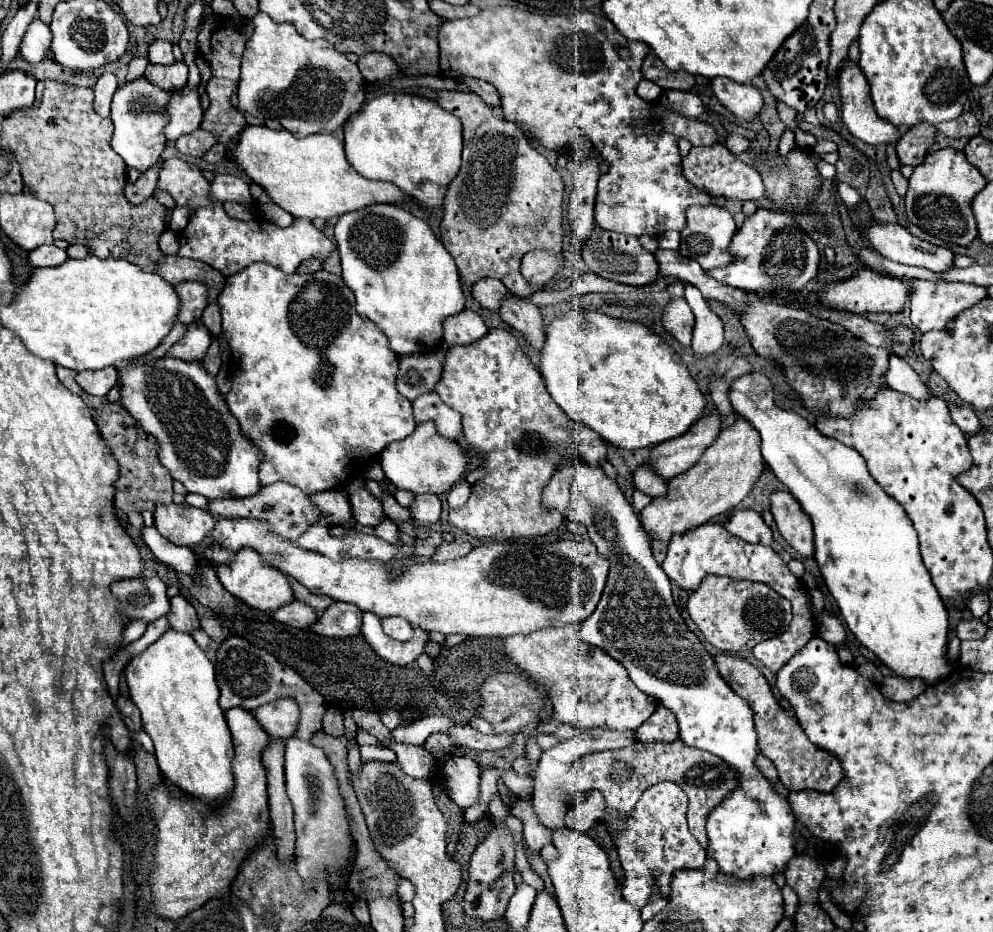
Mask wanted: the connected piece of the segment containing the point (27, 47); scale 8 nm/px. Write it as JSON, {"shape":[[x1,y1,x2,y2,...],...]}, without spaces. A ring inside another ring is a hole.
{"shape":[[34,19,30,23,24,39,22,39,20,55,28,63,36,65,36,63,40,63,46,57,46,53,50,49,50,43,52,43,52,31,50,31,50,27,46,23,42,23,40,19]]}

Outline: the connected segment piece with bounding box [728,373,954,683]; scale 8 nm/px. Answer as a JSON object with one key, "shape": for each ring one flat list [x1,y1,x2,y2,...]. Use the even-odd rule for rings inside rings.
{"shape":[[746,373,730,383,728,399,734,411,748,419,752,427,760,433,762,439,762,457,766,465,776,473,776,477,790,489,798,499,802,509,810,515,814,525,816,541,816,563,822,571,822,577,836,599,840,613,860,641,862,647,872,651,896,677,904,679,922,679,924,683,942,681,952,669,954,661,946,655,948,651,948,611,932,585,930,573,926,571,916,529,910,525,904,509,884,493,884,489,870,479,866,461,858,451,838,443,816,431,804,417,794,411,784,411,774,403,772,381,762,373]]}

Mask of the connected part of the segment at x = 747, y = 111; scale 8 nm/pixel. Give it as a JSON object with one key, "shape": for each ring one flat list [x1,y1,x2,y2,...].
{"shape":[[710,79,712,91,718,101,740,119,754,119,762,109,762,95,750,83,734,83,732,79]]}

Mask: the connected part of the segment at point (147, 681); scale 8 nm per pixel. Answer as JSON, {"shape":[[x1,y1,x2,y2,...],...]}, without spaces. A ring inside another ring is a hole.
{"shape":[[168,629,142,655,130,661,134,671,126,671,130,699,142,715,142,727,154,741,156,759,164,777,210,807,220,807,234,791,230,763,234,743,226,727,224,711,218,705,218,685,214,665,196,645,190,633]]}

